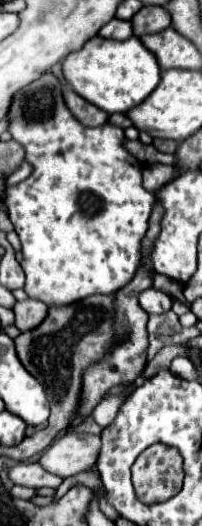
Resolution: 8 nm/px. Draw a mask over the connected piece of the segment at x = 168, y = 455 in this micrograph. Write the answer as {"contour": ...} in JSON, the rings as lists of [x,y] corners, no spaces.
{"contour":[[[163,444],[147,448],[133,464],[133,486],[145,504],[157,504],[175,496],[183,484],[181,454]]]}

